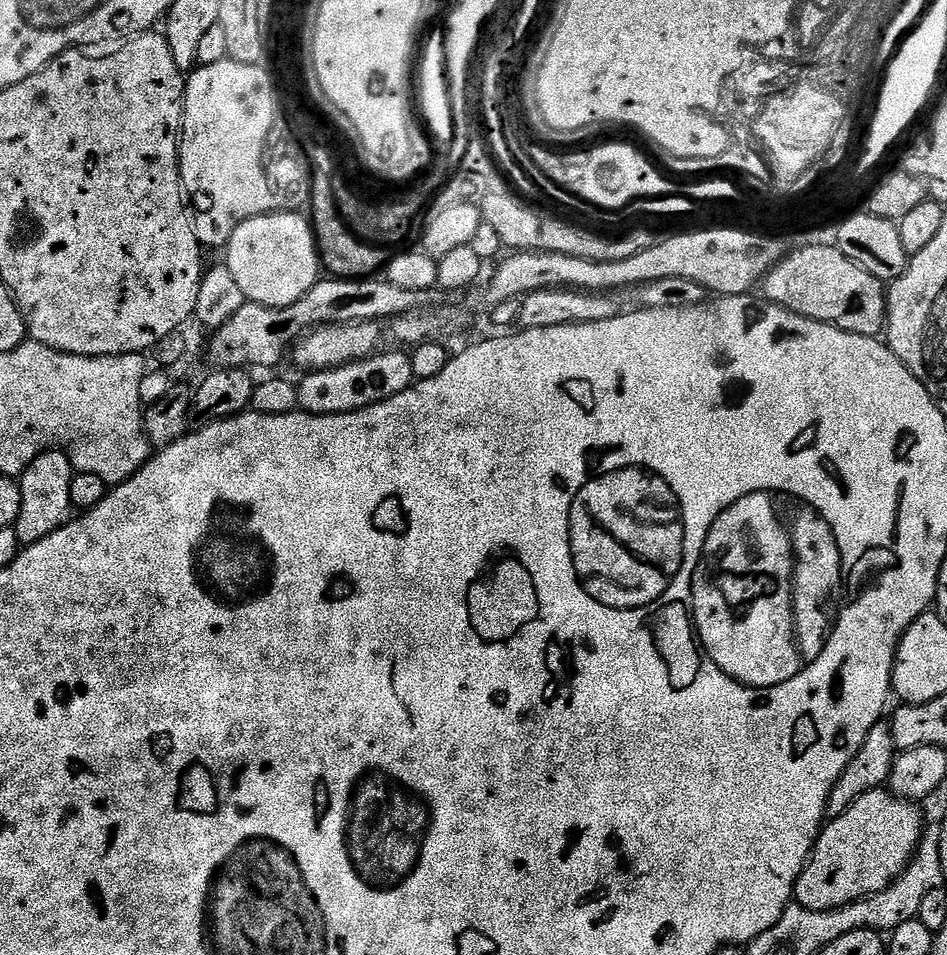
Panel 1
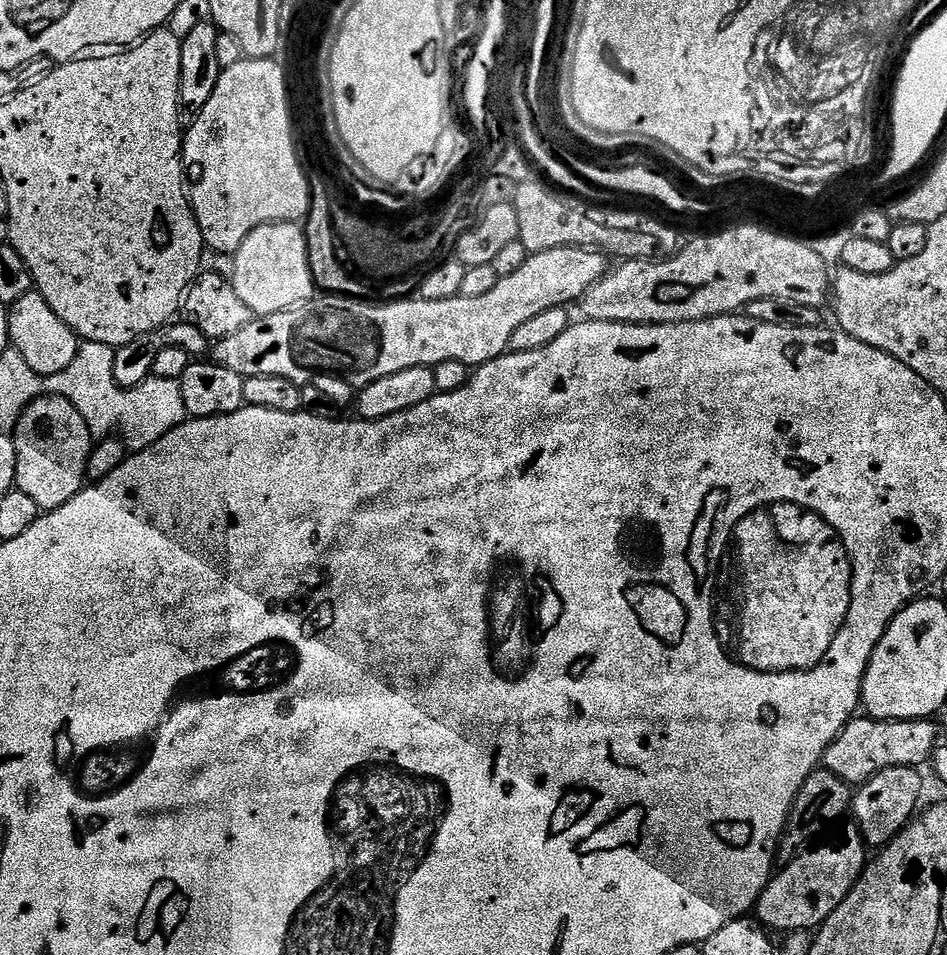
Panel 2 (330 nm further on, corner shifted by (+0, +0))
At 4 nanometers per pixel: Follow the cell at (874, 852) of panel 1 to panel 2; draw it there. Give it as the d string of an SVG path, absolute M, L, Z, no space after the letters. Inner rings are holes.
M848 822L840 827L835 829L837 832L825 844L817 843L801 852L769 880L754 909L755 915L760 915L759 923L765 929L777 928L780 934L787 934L819 928L860 881L860 875L866 867L864 836L855 823Z

